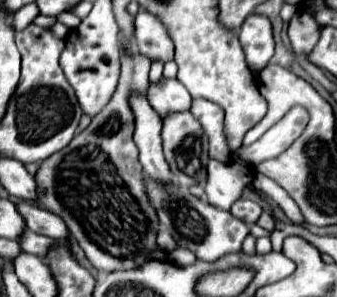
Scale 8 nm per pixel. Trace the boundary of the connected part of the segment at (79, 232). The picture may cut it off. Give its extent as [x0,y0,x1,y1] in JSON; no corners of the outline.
[36,52,166,272]

